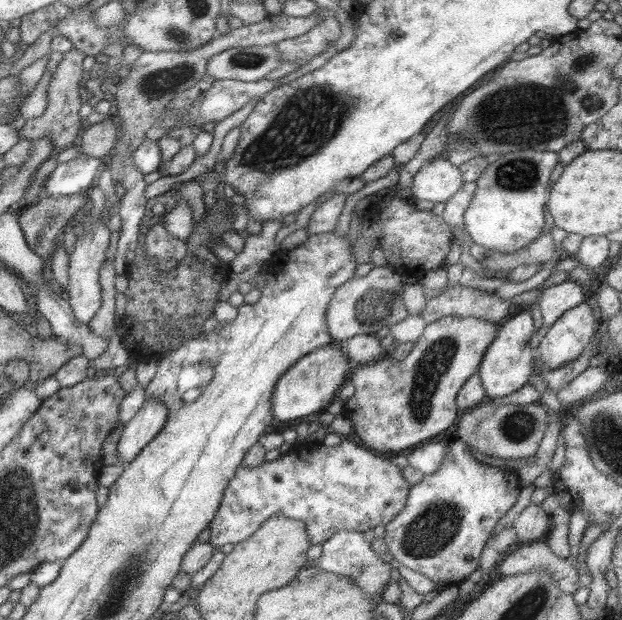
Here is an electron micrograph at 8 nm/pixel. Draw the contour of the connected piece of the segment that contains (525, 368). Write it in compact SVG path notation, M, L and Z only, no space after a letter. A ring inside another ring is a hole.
M522 311L512 316L498 328L496 336L484 350L484 355L478 364L478 376L485 392L485 399L498 399L521 389L528 378L534 373L534 359L528 341L534 333L534 325L529 311Z

